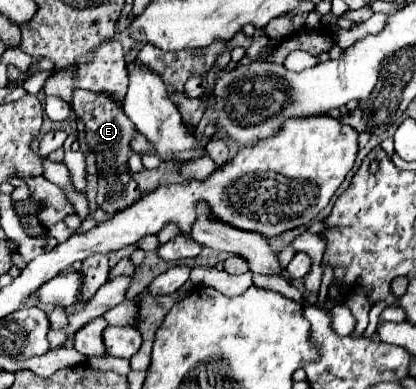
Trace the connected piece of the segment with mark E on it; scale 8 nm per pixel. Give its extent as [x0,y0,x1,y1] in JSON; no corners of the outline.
[72,90,140,216]

